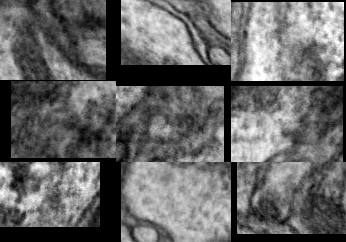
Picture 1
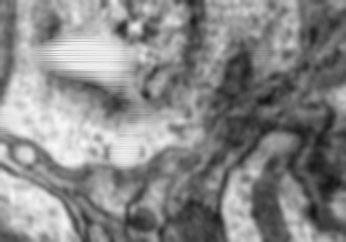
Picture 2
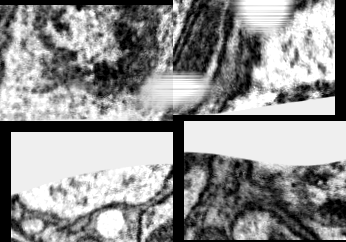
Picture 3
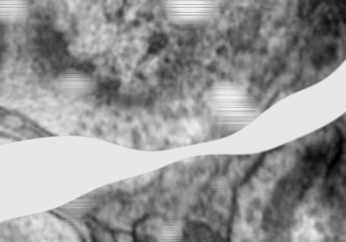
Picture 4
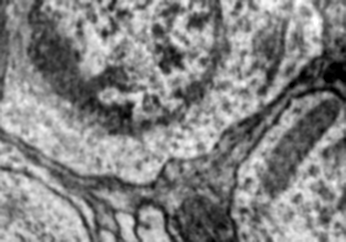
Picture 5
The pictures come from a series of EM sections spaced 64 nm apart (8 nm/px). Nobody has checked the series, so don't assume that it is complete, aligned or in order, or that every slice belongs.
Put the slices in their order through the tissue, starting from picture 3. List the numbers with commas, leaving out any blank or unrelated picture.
3, 1, 2, 4, 5

